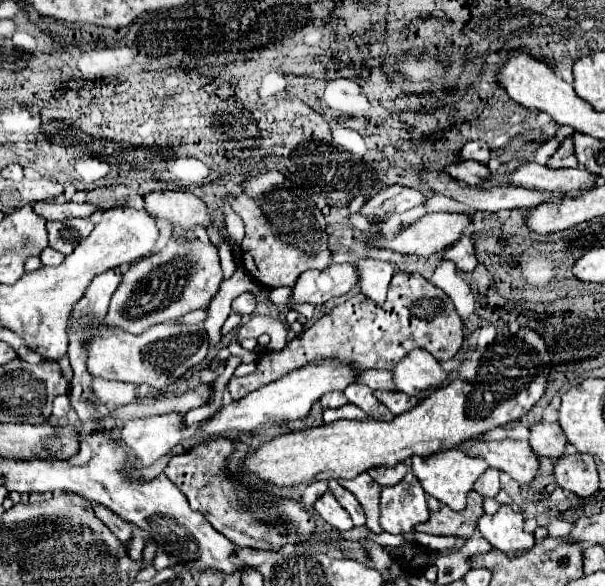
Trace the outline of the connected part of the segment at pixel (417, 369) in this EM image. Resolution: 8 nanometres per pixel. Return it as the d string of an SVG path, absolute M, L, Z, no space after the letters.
M412 349L412 353L404 355L396 367L392 367L396 389L408 395L418 395L428 387L440 387L444 385L444 379L446 371L424 349Z

